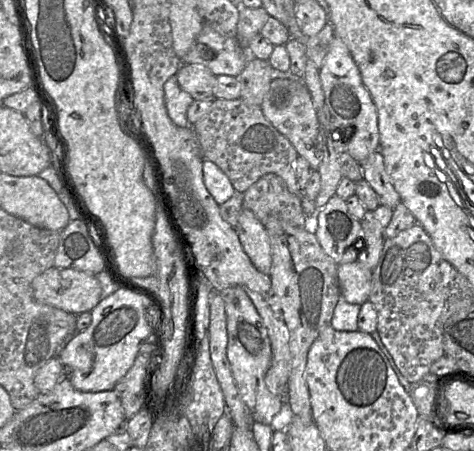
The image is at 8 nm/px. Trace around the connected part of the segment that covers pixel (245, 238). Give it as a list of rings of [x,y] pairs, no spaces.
[[[242,209],[236,226],[240,242],[253,265],[270,275],[272,255],[270,240],[264,224],[249,209]]]

